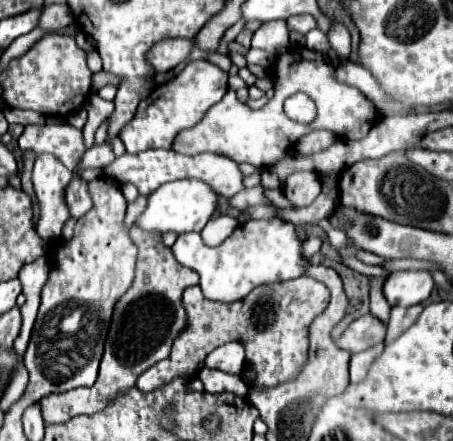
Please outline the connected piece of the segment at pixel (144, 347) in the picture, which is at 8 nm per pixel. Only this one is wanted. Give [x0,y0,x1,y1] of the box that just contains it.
[39,226,199,424]

